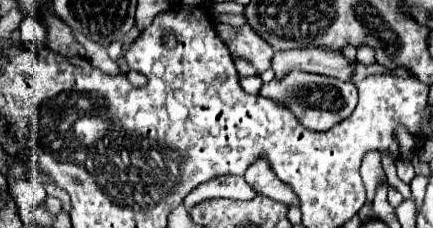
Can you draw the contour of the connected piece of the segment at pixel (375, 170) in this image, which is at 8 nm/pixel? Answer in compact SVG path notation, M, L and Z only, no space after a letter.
M371 152L371 154L367 154L367 158L363 158L361 176L363 176L365 188L367 188L367 200L371 202L373 196L375 196L377 186L387 180L385 178L385 172L381 168L381 154L379 152Z

